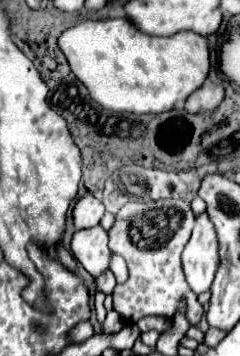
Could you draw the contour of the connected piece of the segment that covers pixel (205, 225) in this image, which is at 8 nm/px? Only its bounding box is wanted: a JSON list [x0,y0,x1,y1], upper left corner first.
[183,212,219,294]

